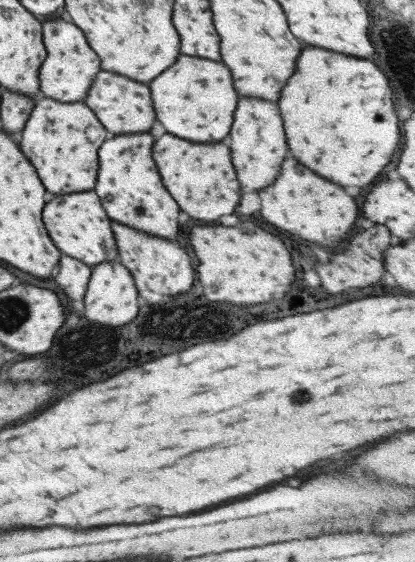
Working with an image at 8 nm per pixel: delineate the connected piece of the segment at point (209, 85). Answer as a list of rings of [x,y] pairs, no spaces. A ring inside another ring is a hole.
[[[179,54],[171,68],[149,82],[149,90],[157,122],[161,122],[167,134],[197,144],[219,142],[227,136],[237,106],[237,94],[231,88],[229,70],[221,62]]]

